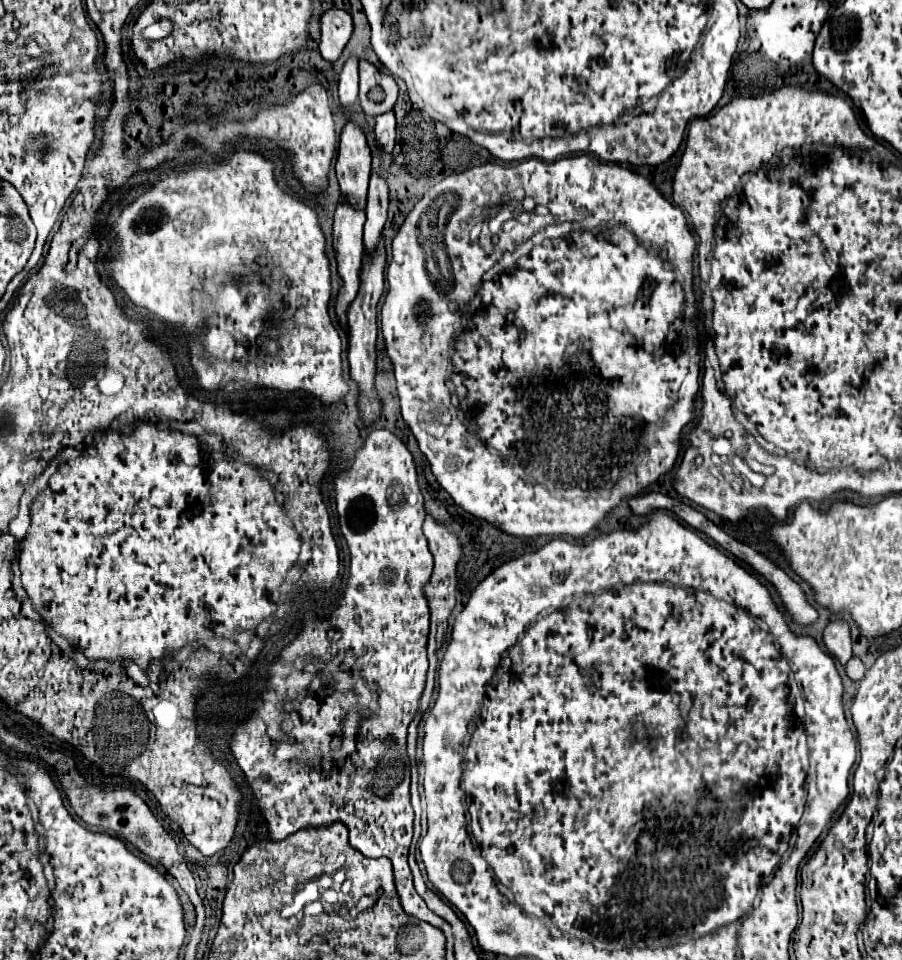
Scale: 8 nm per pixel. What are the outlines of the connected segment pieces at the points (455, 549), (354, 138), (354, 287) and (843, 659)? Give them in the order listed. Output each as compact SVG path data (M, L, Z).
M426 514L426 520L424 520L424 536L428 540L428 546L430 546L430 552L434 556L434 572L432 572L432 578L430 582L426 584L424 588L424 594L428 596L428 604L430 604L430 640L428 640L428 660L430 660L430 670L428 670L428 680L426 680L426 688L422 692L422 698L420 698L420 710L416 712L416 716L412 718L410 722L410 728L408 728L408 734L416 734L416 726L420 722L420 714L424 708L428 708L430 700L432 700L432 690L434 690L434 672L436 672L436 666L438 666L438 650L444 646L446 642L446 628L448 628L448 616L456 604L456 586L458 586L458 576L456 576L456 570L458 570L458 562L462 560L462 542L458 538L458 534L450 532L450 528L446 528L444 524L436 522L430 514Z
M350 120L340 132L336 176L338 176L342 194L354 206L364 208L368 178L370 178L370 148L362 128Z
M344 198L338 202L334 212L334 248L338 260L338 274L342 278L342 290L338 294L336 312L340 324L346 326L346 310L354 300L360 286L360 266L364 256L362 226L366 222L364 210L352 210Z
M834 620L824 630L824 644L832 656L840 660L840 664L846 664L852 658L852 640L850 640L850 628L846 620Z

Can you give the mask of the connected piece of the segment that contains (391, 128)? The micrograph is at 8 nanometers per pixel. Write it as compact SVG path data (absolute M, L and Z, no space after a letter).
M388 112L388 114L380 114L376 118L376 142L386 150L386 152L392 152L394 148L394 140L396 140L396 118L394 118L394 112Z

